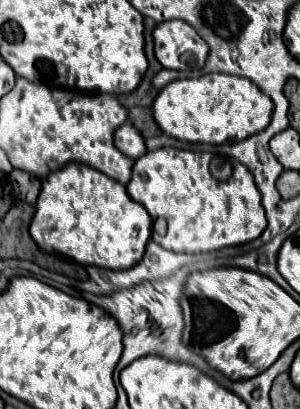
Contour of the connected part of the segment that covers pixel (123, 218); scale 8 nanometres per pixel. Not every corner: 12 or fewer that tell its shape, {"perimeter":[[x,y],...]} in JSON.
{"perimeter":[[69,162],[41,182],[29,234],[49,254],[125,270],[149,214]]}

